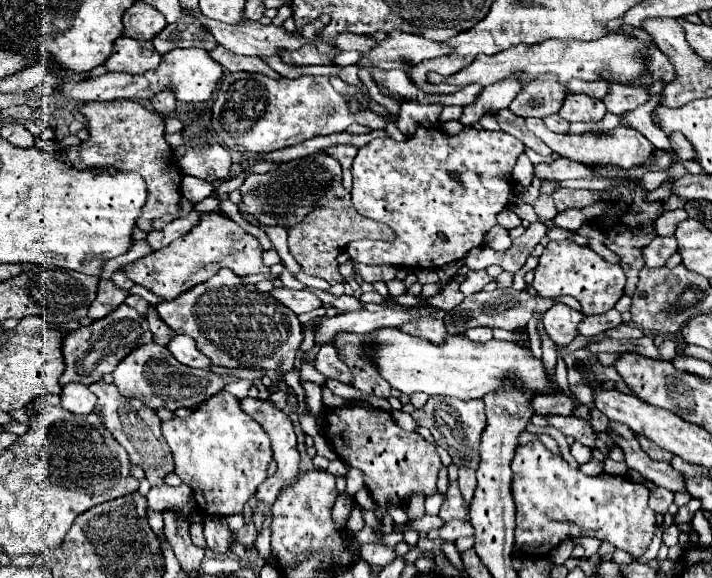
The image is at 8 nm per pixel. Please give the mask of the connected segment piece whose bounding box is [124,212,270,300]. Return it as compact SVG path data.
M208 212L188 234L170 242L166 248L124 266L124 272L132 282L146 286L164 300L172 300L180 296L184 290L190 290L192 286L206 282L220 268L228 268L238 276L262 272L266 274L270 270L268 266L262 264L262 246L256 236L248 234L244 228L240 228L234 220L230 220L222 212L216 214Z

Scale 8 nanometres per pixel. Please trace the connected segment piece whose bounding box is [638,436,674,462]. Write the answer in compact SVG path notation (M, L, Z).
M638 436L638 440L640 440L642 450L644 450L652 460L664 460L664 462L670 462L670 460L674 458L674 454L662 450L662 448L660 448L658 444L654 444L652 440L648 440L648 438L640 438L640 436Z

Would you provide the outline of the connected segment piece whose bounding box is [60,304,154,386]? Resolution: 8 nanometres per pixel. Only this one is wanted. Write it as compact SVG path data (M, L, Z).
M120 304L116 310L112 310L108 316L94 320L90 326L72 330L64 334L62 338L62 356L66 370L60 376L60 386L66 386L70 382L80 382L90 386L96 380L102 380L104 374L114 372L116 364L124 360L132 350L136 350L142 344L148 344L154 340L154 334L148 328L148 322L128 304Z

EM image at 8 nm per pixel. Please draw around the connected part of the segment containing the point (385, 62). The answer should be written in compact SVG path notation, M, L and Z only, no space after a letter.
M394 30L388 34L386 40L380 42L380 46L376 46L376 50L372 50L372 54L364 54L358 64L364 68L376 66L382 70L392 70L392 68L408 70L420 60L440 58L452 52L454 48L448 46L446 42L434 42L416 34Z

